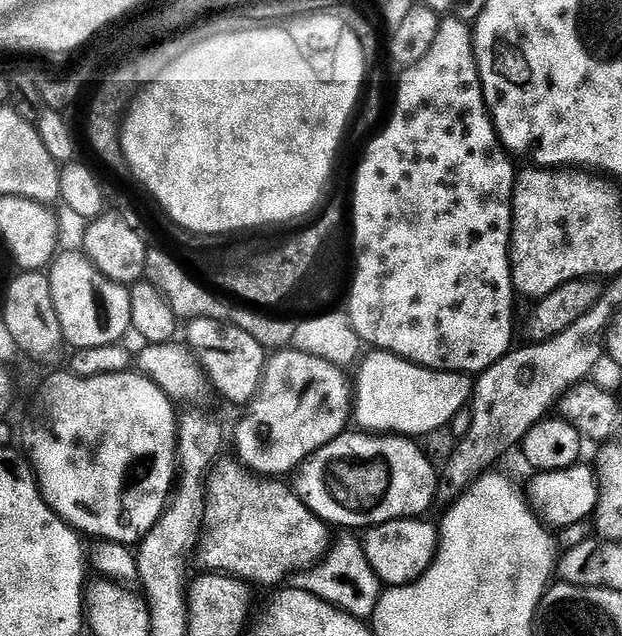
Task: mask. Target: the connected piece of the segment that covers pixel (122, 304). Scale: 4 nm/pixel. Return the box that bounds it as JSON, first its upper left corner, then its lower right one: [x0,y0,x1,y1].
[48,252,131,350]

